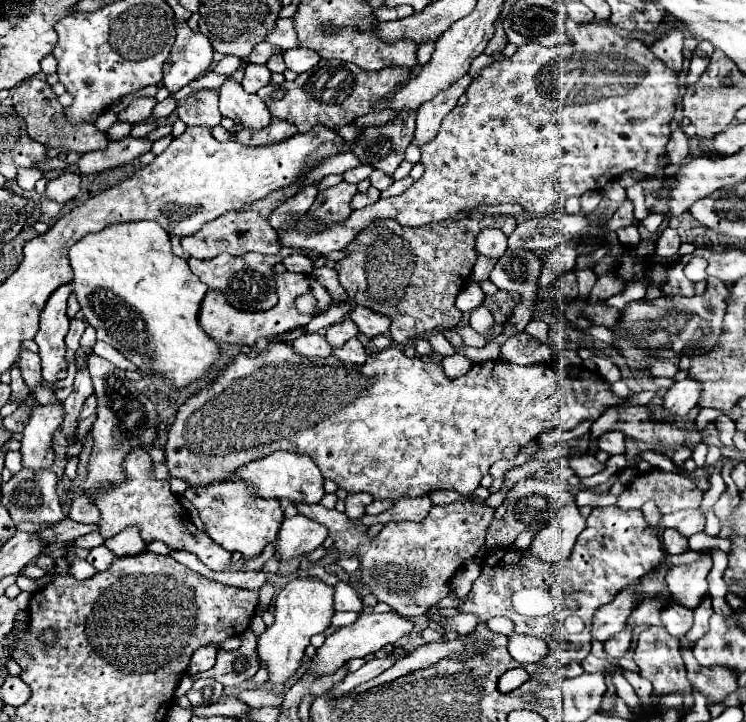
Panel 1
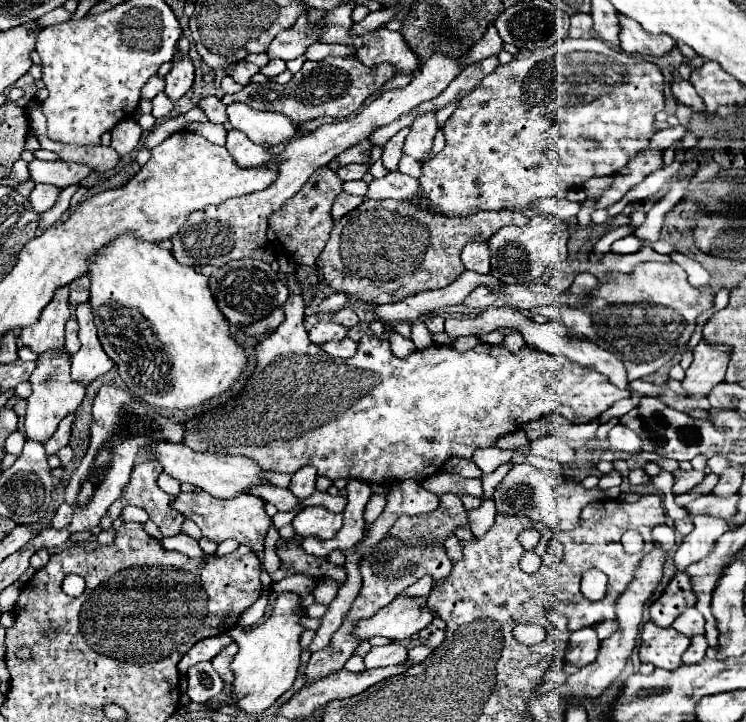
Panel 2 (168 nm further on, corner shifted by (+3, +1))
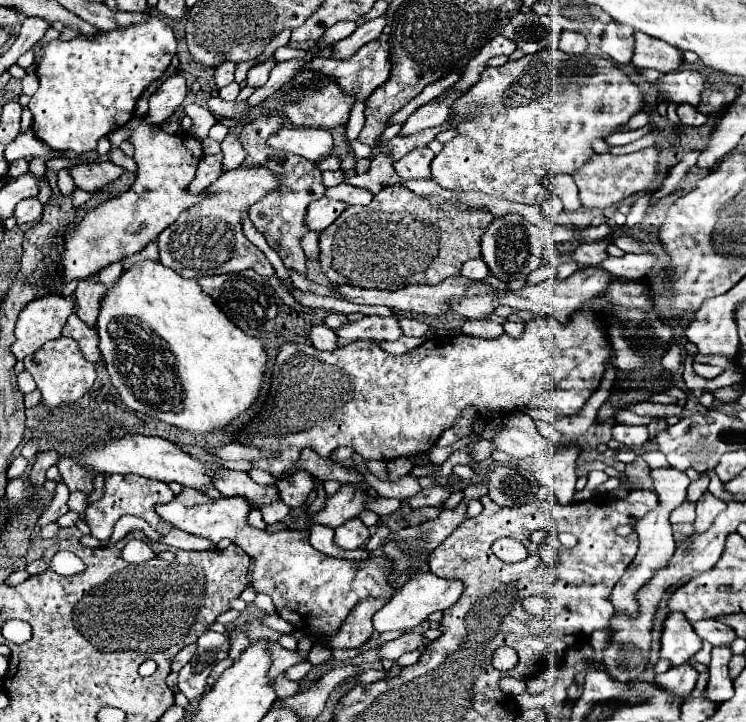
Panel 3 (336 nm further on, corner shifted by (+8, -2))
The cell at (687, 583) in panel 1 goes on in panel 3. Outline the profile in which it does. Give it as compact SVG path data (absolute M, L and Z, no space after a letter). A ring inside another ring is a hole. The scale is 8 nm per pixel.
M709 491L701 495L701 499L697 501L697 519L695 519L695 533L703 533L711 527L711 523L715 521L715 517L725 511L727 503L713 497Z

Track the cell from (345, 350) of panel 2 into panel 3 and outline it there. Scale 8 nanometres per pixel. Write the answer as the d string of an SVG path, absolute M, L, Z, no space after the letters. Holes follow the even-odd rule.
M323 323L321 325L313 325L307 335L309 335L313 347L319 349L319 351L335 351L337 349L337 335L335 335L335 331L329 329Z

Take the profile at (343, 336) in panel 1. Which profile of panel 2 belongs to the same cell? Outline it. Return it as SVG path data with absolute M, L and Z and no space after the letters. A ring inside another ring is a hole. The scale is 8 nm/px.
M342 308L340 312L334 312L334 314L332 314L332 320L334 320L336 324L338 324L338 322L344 324L344 328L348 328L348 330L358 324L358 316L356 316L350 308Z

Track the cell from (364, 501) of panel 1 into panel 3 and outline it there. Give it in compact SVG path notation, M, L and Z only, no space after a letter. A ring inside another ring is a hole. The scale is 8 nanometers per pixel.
M359 517L349 519L347 523L335 529L335 545L341 549L359 549L369 539L369 529L361 523Z

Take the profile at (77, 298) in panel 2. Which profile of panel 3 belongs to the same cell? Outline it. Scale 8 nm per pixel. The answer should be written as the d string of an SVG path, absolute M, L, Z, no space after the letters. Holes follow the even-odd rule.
M115 261L115 263L111 263L111 265L107 265L105 269L101 269L101 273L99 273L99 281L101 283L105 283L107 287L111 287L117 279L119 279L119 275L123 273L123 265L119 263L119 261Z

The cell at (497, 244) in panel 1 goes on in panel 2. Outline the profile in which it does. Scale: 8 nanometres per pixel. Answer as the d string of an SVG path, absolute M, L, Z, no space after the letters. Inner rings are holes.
M474 240L462 250L462 262L468 270L488 274L490 272L490 244L486 240Z

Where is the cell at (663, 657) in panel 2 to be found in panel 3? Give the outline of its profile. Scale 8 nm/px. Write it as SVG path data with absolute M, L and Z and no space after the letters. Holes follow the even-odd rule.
M677 613L667 617L661 643L661 657L669 659L673 665L687 663L703 647L703 639L693 631L693 625L685 619L685 615Z

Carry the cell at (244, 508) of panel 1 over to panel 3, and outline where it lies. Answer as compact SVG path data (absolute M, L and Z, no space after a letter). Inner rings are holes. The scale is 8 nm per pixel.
M185 487L179 495L175 495L173 501L157 505L155 511L161 519L181 531L211 539L213 543L227 537L235 545L239 545L253 559L255 565L251 587L257 593L267 593L277 607L277 615L283 617L287 623L293 623L295 631L301 631L309 637L321 635L321 639L325 639L325 635L333 635L333 631L337 631L337 627L341 627L341 623L347 619L353 605L357 605L361 599L389 599L394 593L394 588L389 583L391 563L387 557L369 557L367 561L337 559L317 551L309 543L307 529L287 529L277 533L259 531L247 523L247 513L251 511L247 499L209 499L201 491Z

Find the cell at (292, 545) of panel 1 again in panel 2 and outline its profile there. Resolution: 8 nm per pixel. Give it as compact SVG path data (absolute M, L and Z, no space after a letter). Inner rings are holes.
M306 508L292 520L296 536L304 538L320 538L330 540L342 528L342 514L328 512L324 508Z

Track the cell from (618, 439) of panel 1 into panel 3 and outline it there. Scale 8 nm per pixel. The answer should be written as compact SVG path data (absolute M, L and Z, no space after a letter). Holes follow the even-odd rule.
M615 425L613 437L617 441L623 441L627 447L639 449L649 439L649 429L647 427L633 427L633 425Z

